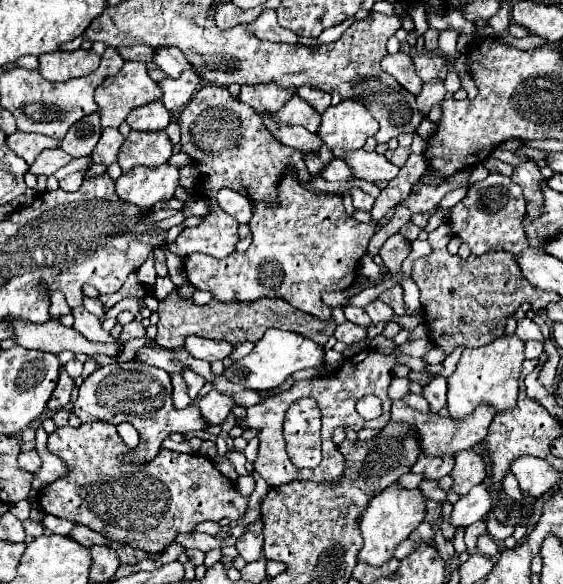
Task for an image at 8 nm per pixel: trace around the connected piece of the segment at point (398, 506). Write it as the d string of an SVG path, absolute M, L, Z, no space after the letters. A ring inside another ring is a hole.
M398 483L384 489L384 493L376 495L370 501L366 513L362 515L360 529L364 537L364 547L360 549L358 559L368 561L368 565L374 565L374 567L388 563L388 559L392 559L396 545L408 539L408 535L422 523L424 513L426 513L426 497L420 489L406 489Z

